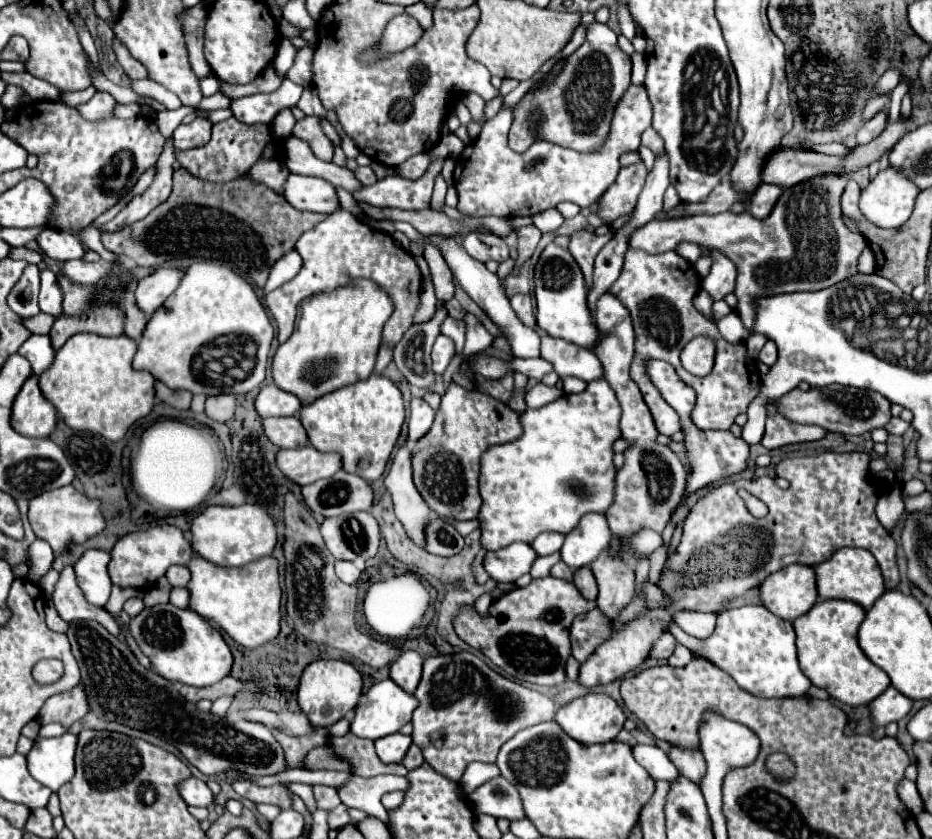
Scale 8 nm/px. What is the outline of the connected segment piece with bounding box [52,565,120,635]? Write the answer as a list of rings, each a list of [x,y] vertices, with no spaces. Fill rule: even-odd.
[[[72,565],[70,567],[64,567],[64,571],[60,573],[60,581],[56,583],[56,589],[54,589],[54,605],[60,613],[60,617],[64,621],[76,621],[76,619],[94,619],[98,621],[100,625],[104,625],[112,635],[118,635],[120,627],[116,625],[114,617],[102,609],[102,607],[96,607],[96,605],[90,605],[80,587],[76,585],[76,577],[74,577],[74,569]]]

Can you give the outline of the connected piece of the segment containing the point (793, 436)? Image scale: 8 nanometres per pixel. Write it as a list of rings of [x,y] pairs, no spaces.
[[[774,403],[768,405],[768,419],[766,419],[766,433],[761,444],[766,449],[773,450],[788,445],[788,443],[802,443],[802,441],[816,441],[826,435],[826,429],[814,425],[798,425],[784,419]]]

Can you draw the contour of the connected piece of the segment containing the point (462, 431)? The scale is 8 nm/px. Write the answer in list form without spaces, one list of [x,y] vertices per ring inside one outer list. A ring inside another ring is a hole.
[[[452,381],[442,395],[442,403],[436,411],[436,421],[432,429],[412,447],[416,489],[434,513],[458,521],[476,519],[482,505],[482,497],[478,491],[482,453],[488,451],[492,445],[516,441],[520,435],[520,413],[512,411],[506,403],[490,395],[464,389],[456,381]]]

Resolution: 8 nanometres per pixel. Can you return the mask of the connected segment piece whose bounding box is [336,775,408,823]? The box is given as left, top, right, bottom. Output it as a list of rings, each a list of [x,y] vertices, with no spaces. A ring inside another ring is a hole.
[[[352,775],[344,785],[336,787],[336,793],[340,795],[340,801],[346,807],[356,807],[364,809],[370,815],[376,815],[384,823],[388,823],[388,813],[380,803],[380,797],[388,791],[404,791],[408,785],[404,777],[394,777],[394,775],[376,775],[376,777],[358,777]]]

